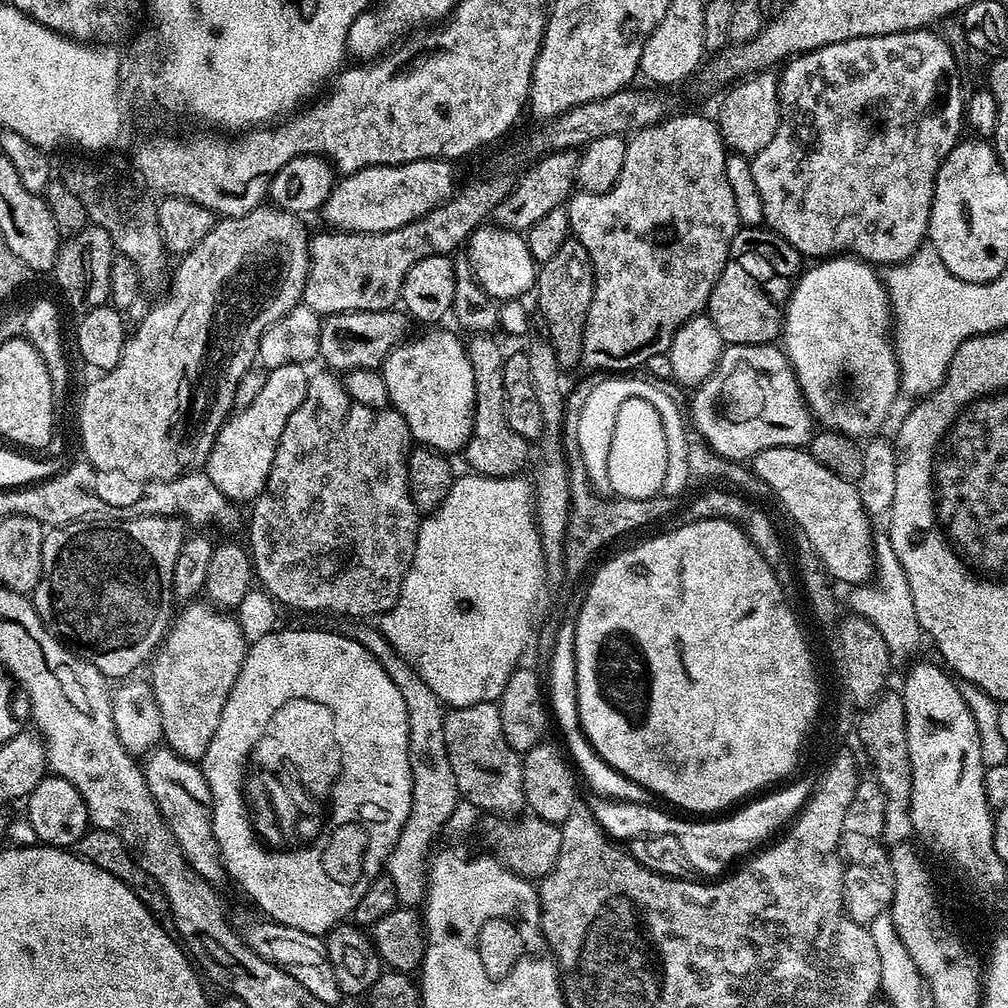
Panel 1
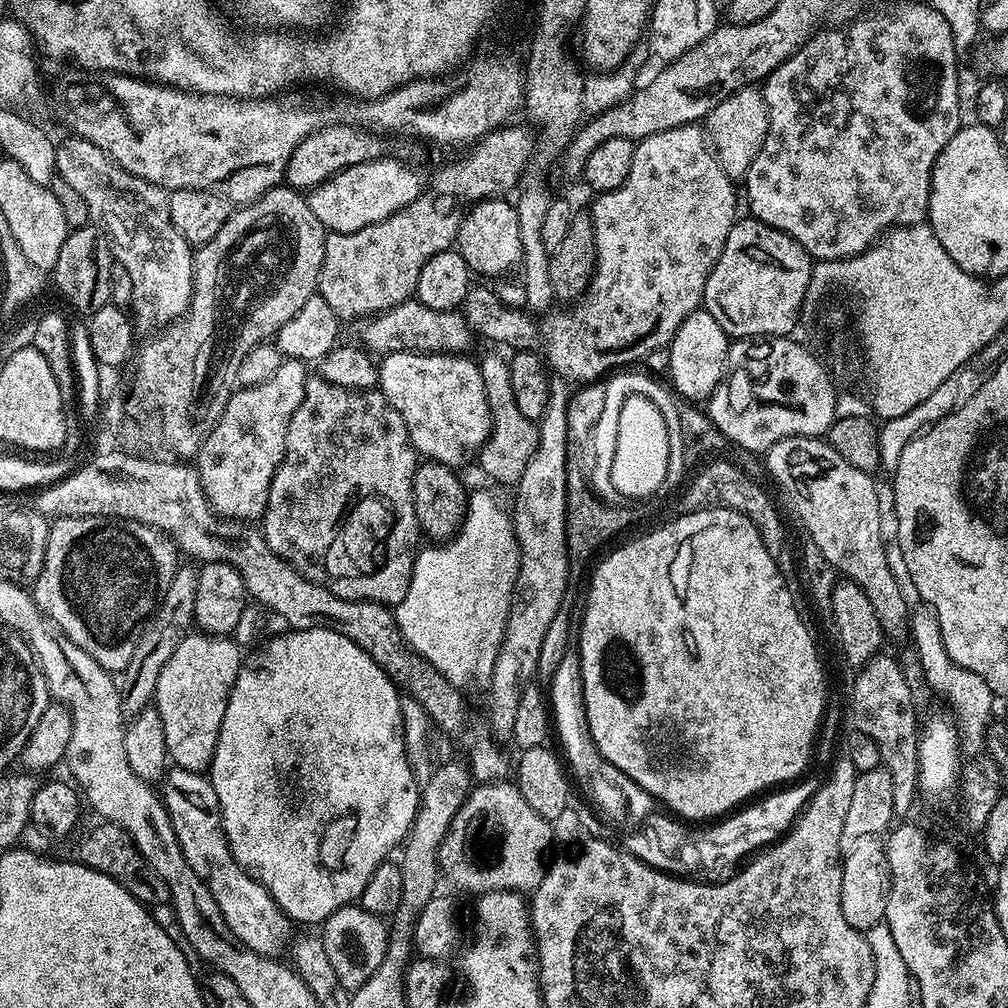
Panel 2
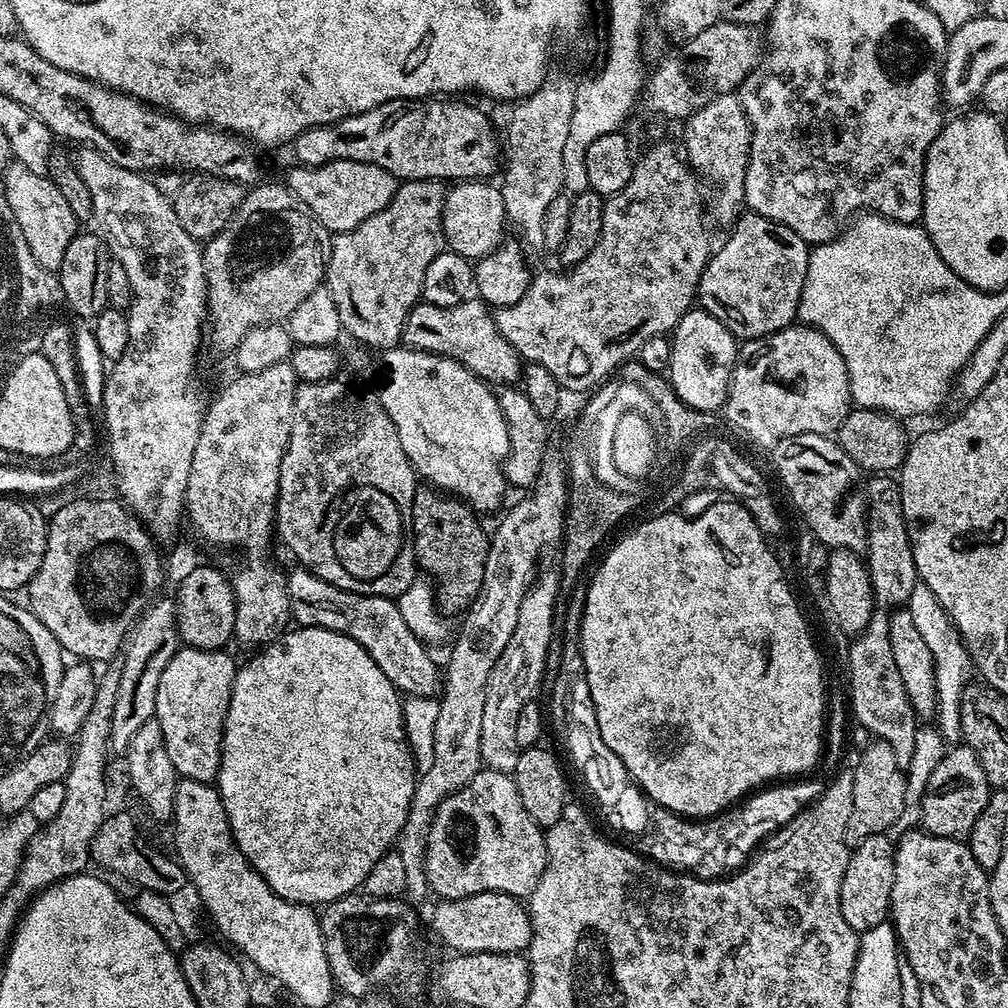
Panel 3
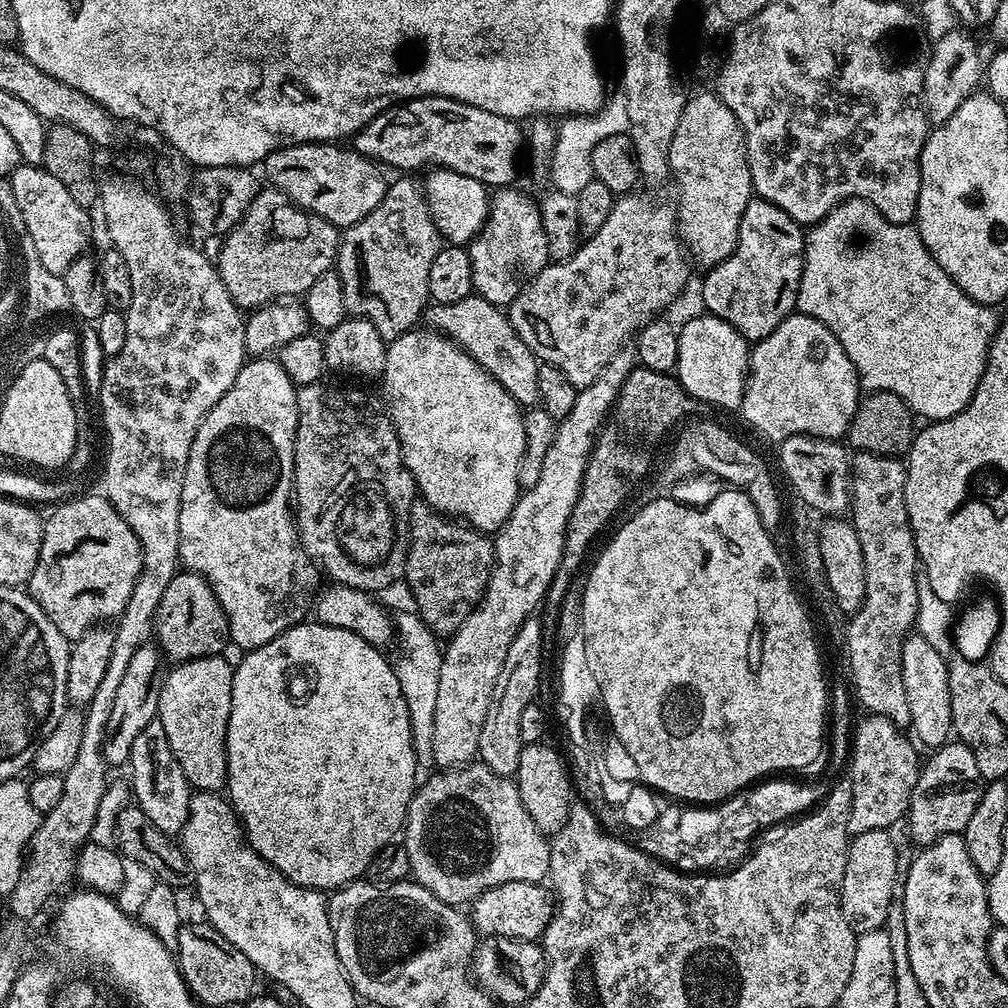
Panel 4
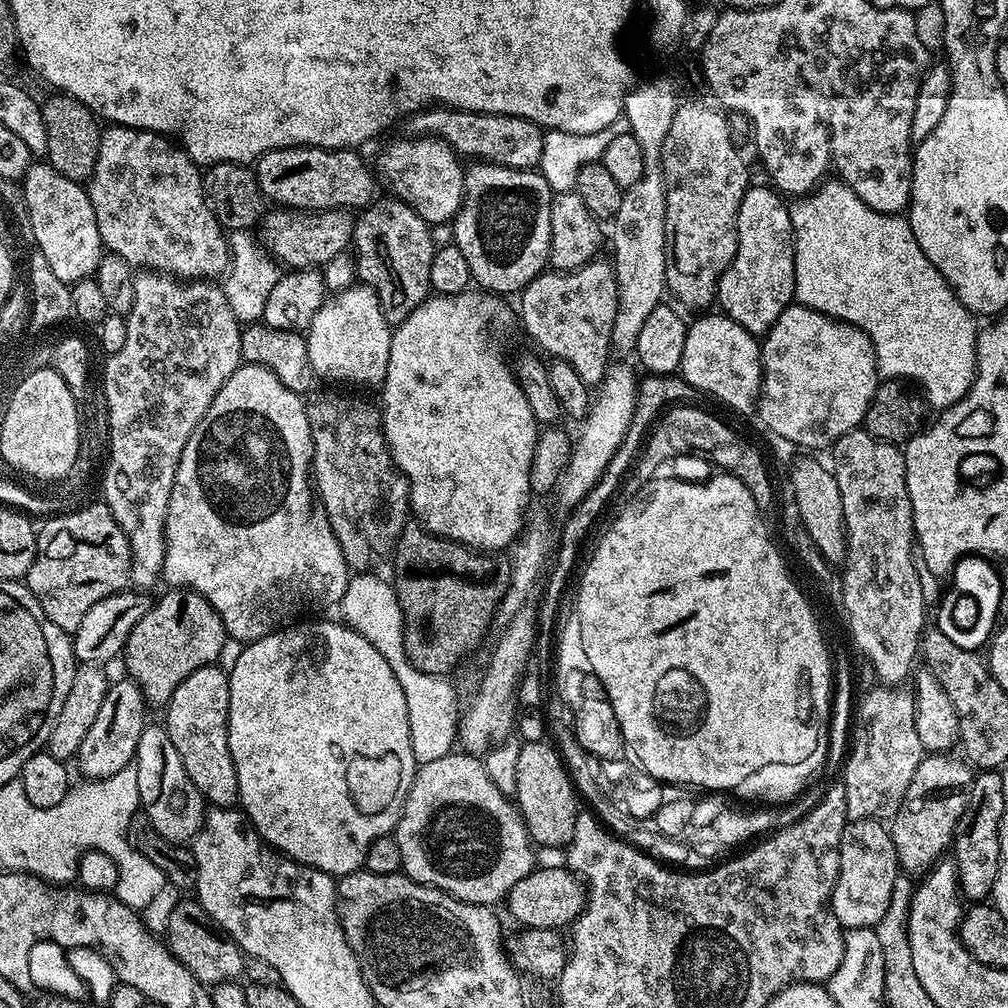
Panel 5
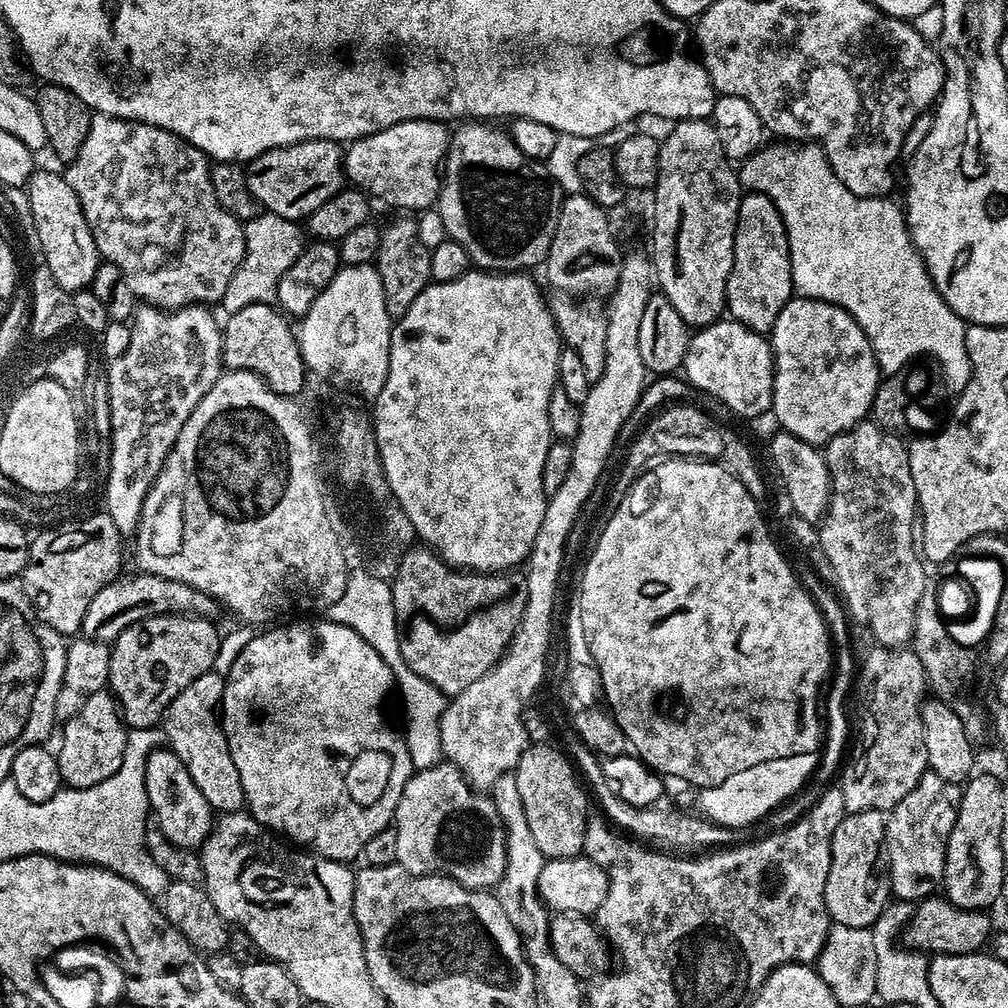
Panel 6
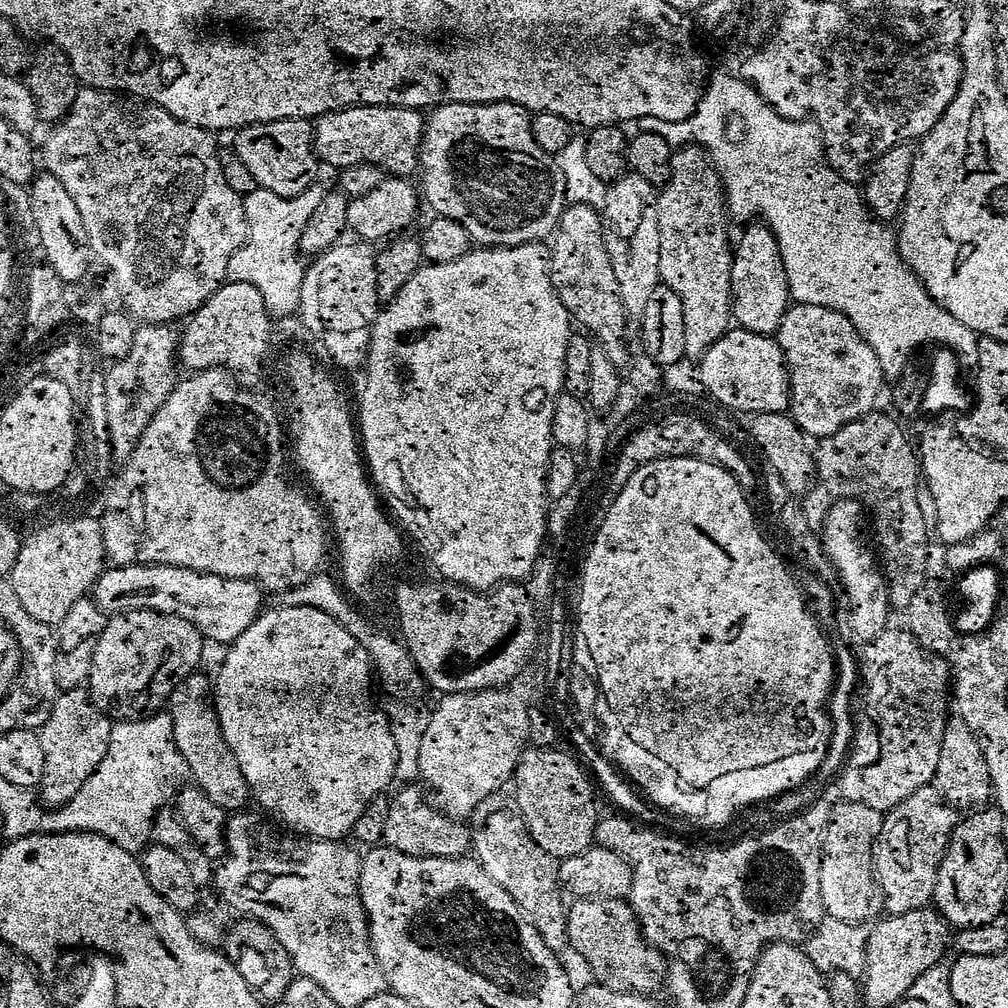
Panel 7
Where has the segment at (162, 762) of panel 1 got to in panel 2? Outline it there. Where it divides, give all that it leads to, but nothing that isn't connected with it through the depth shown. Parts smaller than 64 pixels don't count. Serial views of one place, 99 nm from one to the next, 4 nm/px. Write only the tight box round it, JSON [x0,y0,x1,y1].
[162,766,294,958]

